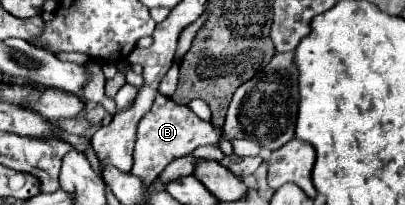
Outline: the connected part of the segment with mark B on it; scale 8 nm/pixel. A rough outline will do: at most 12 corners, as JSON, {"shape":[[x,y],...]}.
{"shape":[[158,92],[138,122],[132,174],[150,184],[222,128]]}

